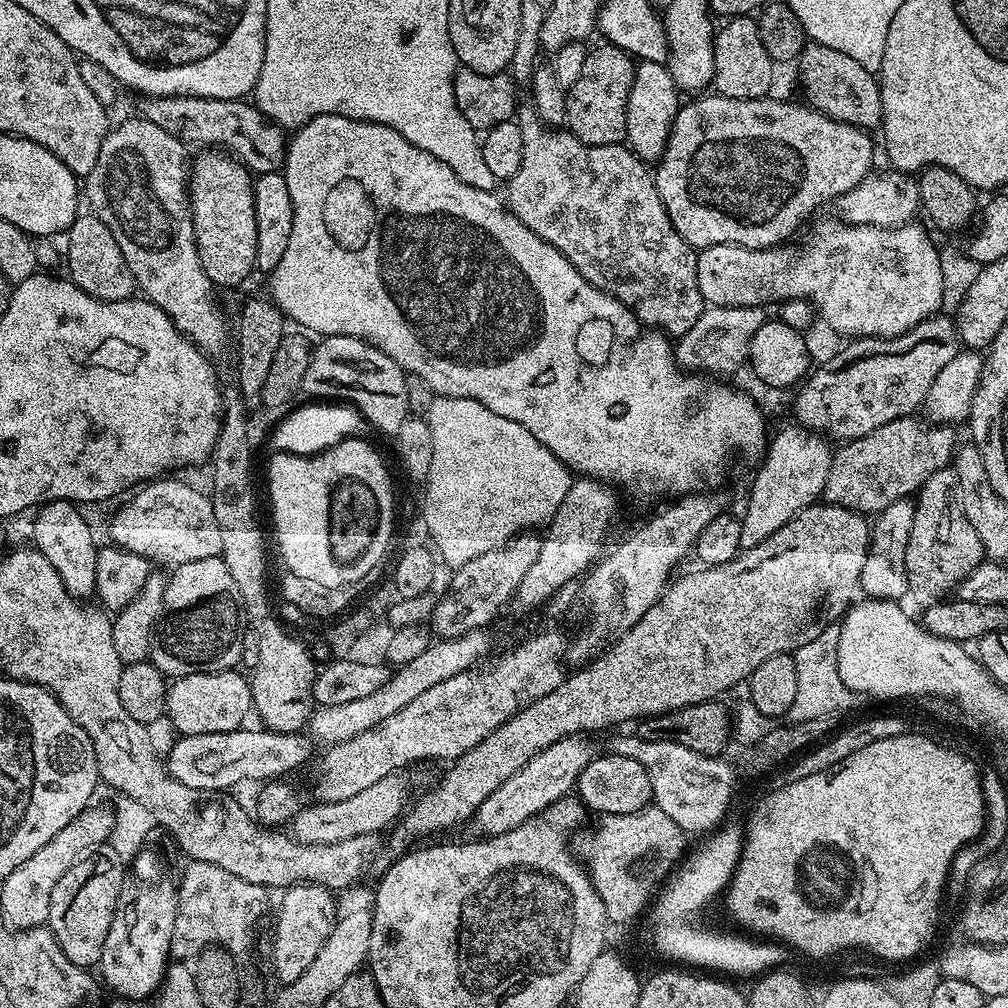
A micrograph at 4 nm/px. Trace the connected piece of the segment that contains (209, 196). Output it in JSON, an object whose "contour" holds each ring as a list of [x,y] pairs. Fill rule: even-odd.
{"contour":[[[224,150],[200,152],[190,164],[190,175],[187,177],[187,199],[190,201],[190,217],[193,238],[196,241],[197,256],[201,270],[208,275],[211,283],[222,284],[228,288],[231,284],[240,284],[256,268],[256,219],[254,218],[254,183],[250,172],[237,157]]]}

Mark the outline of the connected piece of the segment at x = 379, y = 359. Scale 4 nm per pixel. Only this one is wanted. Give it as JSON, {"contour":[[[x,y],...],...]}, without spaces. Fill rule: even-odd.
{"contour":[[[326,336],[319,342],[320,345],[316,344],[311,349],[301,389],[308,391],[312,398],[347,402],[378,431],[396,433],[398,426],[402,426],[410,413],[406,398],[406,373],[397,366],[394,358],[382,354],[382,350],[357,336]]]}

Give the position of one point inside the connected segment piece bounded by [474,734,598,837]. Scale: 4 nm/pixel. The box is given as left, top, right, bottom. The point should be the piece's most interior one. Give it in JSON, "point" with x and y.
{"point":[548,777]}

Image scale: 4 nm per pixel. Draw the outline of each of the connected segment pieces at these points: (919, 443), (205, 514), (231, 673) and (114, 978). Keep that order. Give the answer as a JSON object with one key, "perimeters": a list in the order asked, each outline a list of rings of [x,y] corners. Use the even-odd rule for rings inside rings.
{"perimeters":[[[[911,415],[891,420],[862,438],[841,443],[837,447],[840,449],[831,453],[823,499],[851,512],[875,514],[886,510],[890,502],[898,502],[915,493],[940,468],[949,467],[958,444],[957,429],[916,419]]],[[[157,478],[131,493],[133,496],[108,524],[108,536],[112,539],[109,541],[117,548],[145,556],[149,562],[158,560],[167,566],[220,556],[222,532],[207,495],[184,480],[168,479],[172,478]]],[[[192,670],[181,674],[171,681],[166,688],[166,720],[177,728],[180,736],[194,734],[214,734],[215,732],[232,731],[241,727],[244,720],[253,711],[252,685],[249,677],[240,670]]],[[[128,881],[132,888],[120,895],[114,922],[110,922],[110,934],[106,934],[106,942],[102,946],[98,971],[117,992],[117,997],[139,1002],[144,999],[147,1001],[159,993],[170,967],[168,956],[173,955],[174,922],[172,900],[168,900],[168,896],[177,893],[177,889],[152,892],[152,888],[136,888],[136,884]]]]}

